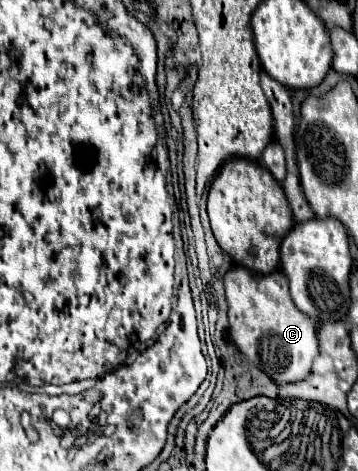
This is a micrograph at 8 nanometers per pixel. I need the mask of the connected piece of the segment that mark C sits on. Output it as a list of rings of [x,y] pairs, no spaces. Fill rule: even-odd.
[[[235,265],[225,273],[223,283],[229,305],[229,333],[239,351],[277,383],[303,381],[311,373],[311,363],[319,353],[317,333],[313,319],[291,303],[289,283],[283,271],[259,275]]]

